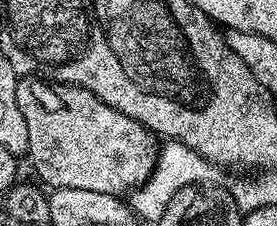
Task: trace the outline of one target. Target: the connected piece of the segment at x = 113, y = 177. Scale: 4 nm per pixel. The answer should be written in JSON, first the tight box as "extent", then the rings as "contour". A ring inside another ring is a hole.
{"extent":[17,75,158,195],"contour":[[[25,75],[17,83],[17,102],[27,122],[29,149],[69,149],[69,188],[125,195],[152,175],[158,138],[135,119],[105,105],[91,91]],[[33,109],[42,109],[45,118],[36,118]]]}

